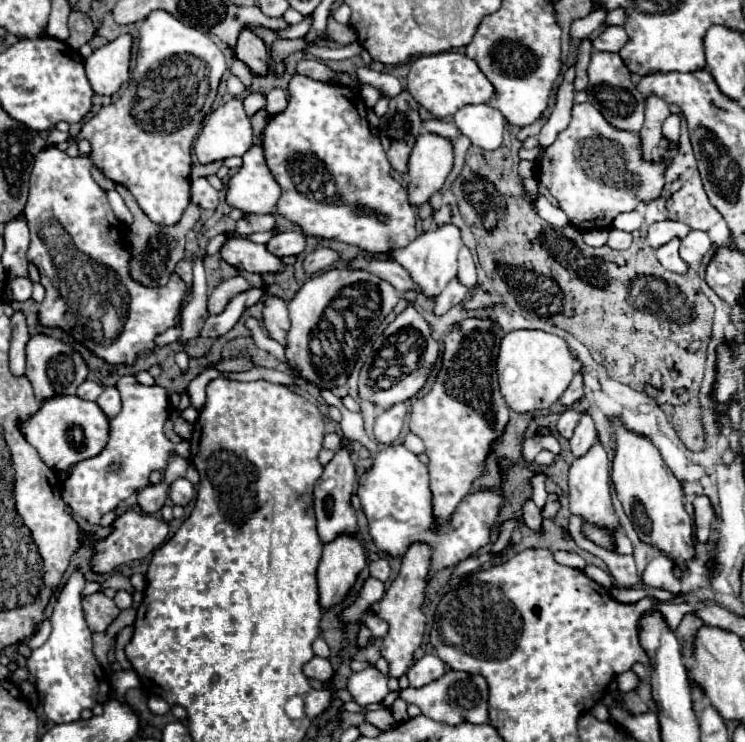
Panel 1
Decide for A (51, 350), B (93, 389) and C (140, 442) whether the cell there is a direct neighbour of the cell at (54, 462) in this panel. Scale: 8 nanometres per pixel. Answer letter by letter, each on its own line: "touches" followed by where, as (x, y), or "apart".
A: touches (58, 395)
B: touches (84, 398)
C: touches (100, 452)

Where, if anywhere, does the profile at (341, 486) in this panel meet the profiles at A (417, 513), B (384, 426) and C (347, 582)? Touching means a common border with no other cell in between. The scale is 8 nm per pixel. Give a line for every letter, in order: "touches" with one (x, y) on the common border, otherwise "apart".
A: touches (355, 483)
B: apart
C: touches (338, 536)

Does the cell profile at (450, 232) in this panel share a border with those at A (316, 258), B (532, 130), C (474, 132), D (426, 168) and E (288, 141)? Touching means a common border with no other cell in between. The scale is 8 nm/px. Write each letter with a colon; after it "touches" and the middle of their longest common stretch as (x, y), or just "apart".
A: apart
B: apart
C: apart
D: apart
E: touches (404, 246)

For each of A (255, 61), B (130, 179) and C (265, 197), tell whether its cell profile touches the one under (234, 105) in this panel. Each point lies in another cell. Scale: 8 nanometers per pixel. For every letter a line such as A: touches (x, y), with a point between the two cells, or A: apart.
A: apart
B: touches (199, 131)
C: touches (247, 150)

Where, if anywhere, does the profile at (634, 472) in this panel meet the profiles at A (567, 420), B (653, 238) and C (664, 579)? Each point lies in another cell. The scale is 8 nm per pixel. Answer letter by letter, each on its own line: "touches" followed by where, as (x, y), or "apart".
A: apart
B: apart
C: touches (674, 564)

